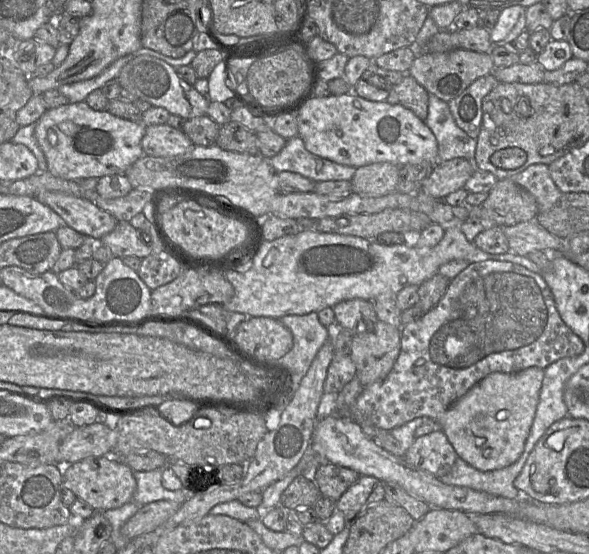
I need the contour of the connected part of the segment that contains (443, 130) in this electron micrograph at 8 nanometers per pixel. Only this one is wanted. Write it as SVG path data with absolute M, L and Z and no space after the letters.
M429 94L428 116L424 122L437 139L439 162L465 158L474 163L477 140L458 127L448 102Z

